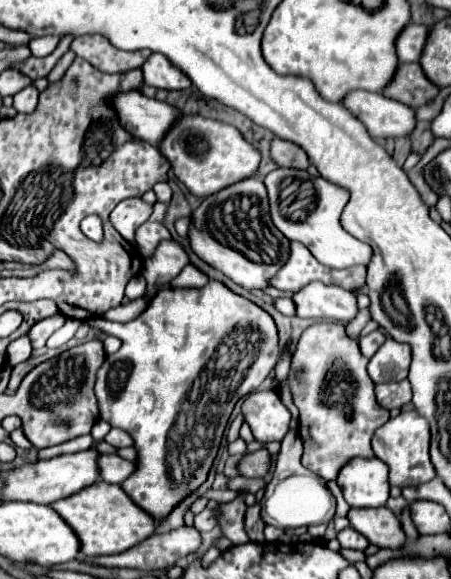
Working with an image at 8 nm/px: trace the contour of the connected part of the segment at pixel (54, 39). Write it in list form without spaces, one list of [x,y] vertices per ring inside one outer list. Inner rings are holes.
[[[42,36],[42,38],[32,38],[30,42],[30,50],[34,56],[48,56],[54,52],[54,48],[58,46],[60,38],[58,36]]]

